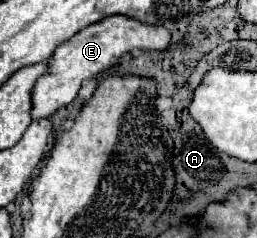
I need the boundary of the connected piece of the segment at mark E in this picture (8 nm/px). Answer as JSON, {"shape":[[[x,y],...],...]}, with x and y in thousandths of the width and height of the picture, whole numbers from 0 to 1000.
{"shape":[[[412,67],[389,92],[335,109],[327,126],[311,126],[210,210],[187,261],[187,303],[140,336],[125,370],[125,462],[117,462],[125,504],[187,496],[218,462],[265,445],[296,412],[327,328],[358,328],[436,286],[475,227],[521,202],[638,210],[654,185],[661,185],[661,134],[638,109],[560,101],[498,67]]]}

